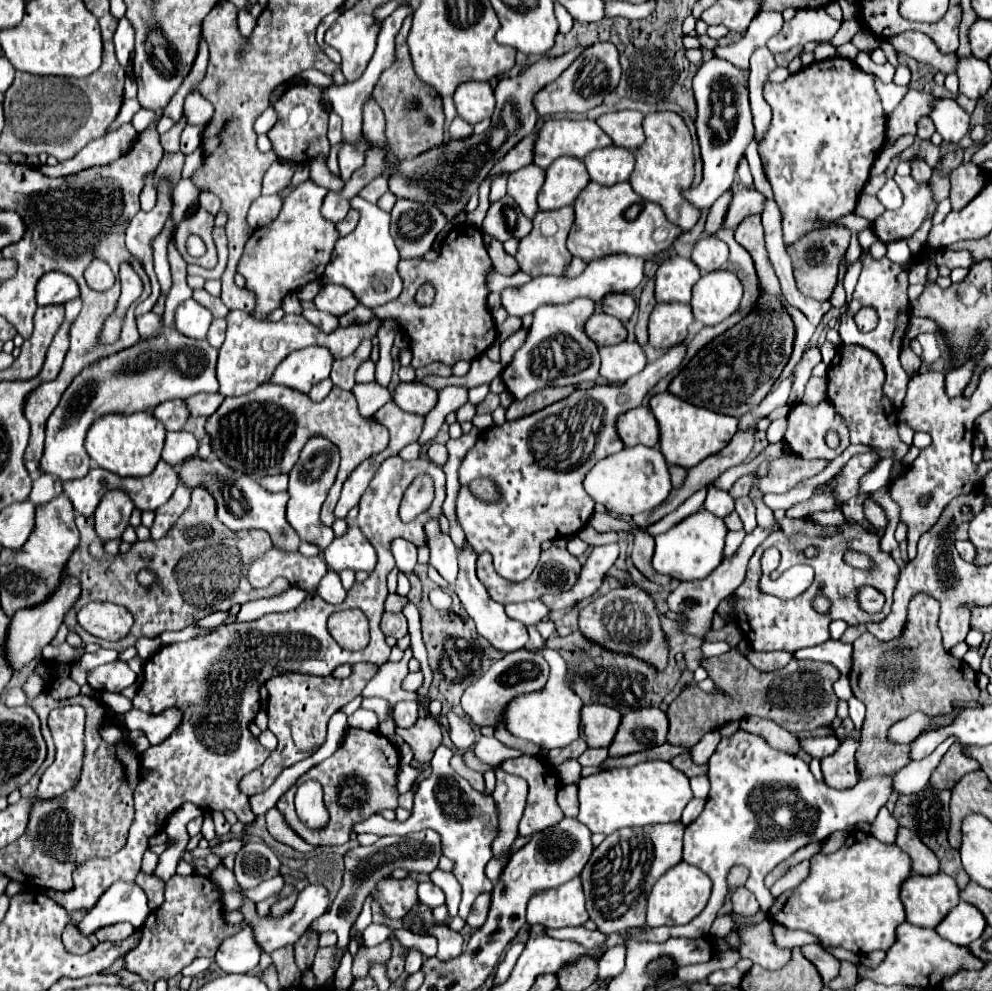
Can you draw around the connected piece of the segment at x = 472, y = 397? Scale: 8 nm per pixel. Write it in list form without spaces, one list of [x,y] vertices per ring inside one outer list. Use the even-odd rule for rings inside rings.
[[[481,384],[481,386],[477,386],[477,388],[471,388],[471,390],[469,390],[469,402],[471,402],[473,406],[479,406],[479,404],[485,400],[487,394],[489,394],[489,384]]]

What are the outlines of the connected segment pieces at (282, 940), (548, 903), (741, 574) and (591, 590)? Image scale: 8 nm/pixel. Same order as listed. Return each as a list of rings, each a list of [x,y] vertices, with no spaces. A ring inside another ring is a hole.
[[[309,884],[309,886],[299,894],[299,898],[297,898],[295,906],[291,908],[291,912],[285,914],[283,918],[271,918],[271,914],[259,918],[257,912],[255,912],[255,904],[253,904],[251,900],[245,900],[245,906],[241,908],[241,912],[243,912],[245,920],[253,922],[255,938],[259,940],[259,946],[261,946],[265,952],[273,952],[273,950],[277,950],[277,948],[281,948],[281,946],[295,944],[295,942],[307,932],[307,926],[309,926],[315,918],[319,918],[321,914],[325,914],[327,908],[329,908],[329,892],[327,892],[327,888],[321,886],[321,884]]]
[[[573,878],[567,884],[537,892],[527,904],[527,922],[541,924],[545,928],[581,926],[589,918],[585,910],[585,895],[581,878]]]
[[[775,520],[775,524],[773,524],[771,528],[755,526],[755,530],[751,530],[751,532],[745,536],[745,540],[743,540],[743,544],[739,546],[739,550],[737,550],[731,558],[723,558],[723,562],[721,562],[707,578],[691,580],[691,582],[681,582],[681,584],[671,592],[671,596],[667,598],[671,612],[683,612],[683,614],[689,618],[689,624],[679,624],[685,632],[703,638],[703,636],[711,630],[711,618],[713,618],[713,614],[715,614],[719,602],[725,600],[727,596],[731,596],[731,594],[743,584],[749,558],[753,556],[753,552],[757,550],[757,546],[759,546],[771,532],[777,532],[779,528],[781,528],[781,526],[779,526],[777,520]]]
[[[607,544],[607,546],[597,546],[593,548],[593,552],[589,554],[589,560],[587,564],[583,566],[581,574],[579,574],[579,580],[575,584],[573,590],[569,592],[563,592],[561,596],[543,596],[541,600],[551,606],[551,610],[557,610],[557,608],[565,608],[565,606],[571,606],[575,602],[581,602],[583,598],[595,594],[605,578],[605,572],[615,564],[619,556],[619,546],[617,544]]]

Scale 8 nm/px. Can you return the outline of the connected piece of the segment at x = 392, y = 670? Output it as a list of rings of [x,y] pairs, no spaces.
[[[411,646],[405,650],[403,658],[395,664],[383,664],[379,670],[377,670],[377,676],[365,686],[363,690],[363,698],[371,698],[371,696],[379,696],[379,698],[385,698],[389,704],[391,704],[391,710],[397,702],[403,702],[403,700],[413,700],[413,702],[419,702],[417,694],[413,692],[403,692],[401,688],[401,682],[403,678],[407,676],[407,662],[409,658],[413,656],[411,652]]]

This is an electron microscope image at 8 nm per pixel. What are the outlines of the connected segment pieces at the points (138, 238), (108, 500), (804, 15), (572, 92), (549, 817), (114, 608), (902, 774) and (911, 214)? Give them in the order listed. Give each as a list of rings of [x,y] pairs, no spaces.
[[[161,182],[159,186],[159,200],[157,206],[151,212],[137,212],[135,218],[131,220],[129,228],[127,228],[127,250],[131,252],[133,258],[137,258],[145,270],[145,274],[151,280],[151,296],[147,300],[143,300],[141,304],[137,304],[135,308],[135,316],[141,316],[145,312],[151,312],[151,308],[155,306],[157,298],[159,298],[159,282],[157,276],[153,272],[153,256],[151,256],[151,240],[161,232],[167,216],[171,212],[171,196],[169,196],[169,184]]]
[[[123,490],[105,492],[99,508],[93,514],[95,530],[103,538],[103,542],[109,542],[111,538],[119,538],[123,534],[123,530],[129,526],[133,508],[135,506],[131,504],[131,498]]]
[[[807,8],[807,10],[797,10],[797,14],[789,20],[789,22],[783,22],[783,28],[779,30],[779,34],[771,36],[767,40],[767,48],[773,50],[773,52],[787,52],[791,50],[793,46],[805,46],[809,42],[825,42],[825,40],[831,40],[835,36],[835,32],[839,30],[841,22],[833,20],[825,8]]]
[[[599,42],[589,46],[555,82],[541,88],[535,94],[533,104],[539,116],[549,116],[559,112],[585,112],[603,104],[603,98],[617,88],[619,76],[621,76],[621,64],[617,48],[611,42]]]
[[[521,756],[521,758],[515,758],[515,760],[505,760],[501,764],[501,768],[507,774],[521,776],[529,784],[525,814],[523,814],[523,818],[519,822],[519,834],[521,836],[529,836],[529,834],[535,834],[535,832],[541,832],[541,830],[545,830],[549,826],[559,824],[559,820],[563,818],[563,812],[561,812],[561,808],[559,808],[559,804],[555,800],[557,788],[559,788],[559,778],[557,778],[557,774],[555,774],[555,770],[551,766],[541,762],[537,756]]]
[[[91,602],[77,614],[83,630],[101,640],[125,638],[133,626],[133,616],[127,608],[111,602]]]
[[[947,738],[943,744],[937,746],[937,750],[933,754],[929,754],[923,760],[913,760],[909,762],[905,768],[901,768],[895,776],[893,776],[893,784],[895,784],[895,792],[899,794],[913,794],[923,790],[929,784],[931,772],[939,766],[943,754],[947,752],[947,748],[955,742],[955,738]]]
[[[895,176],[895,182],[901,186],[903,206],[885,210],[873,220],[873,234],[883,244],[909,238],[937,210],[929,182],[917,182],[911,176]]]

